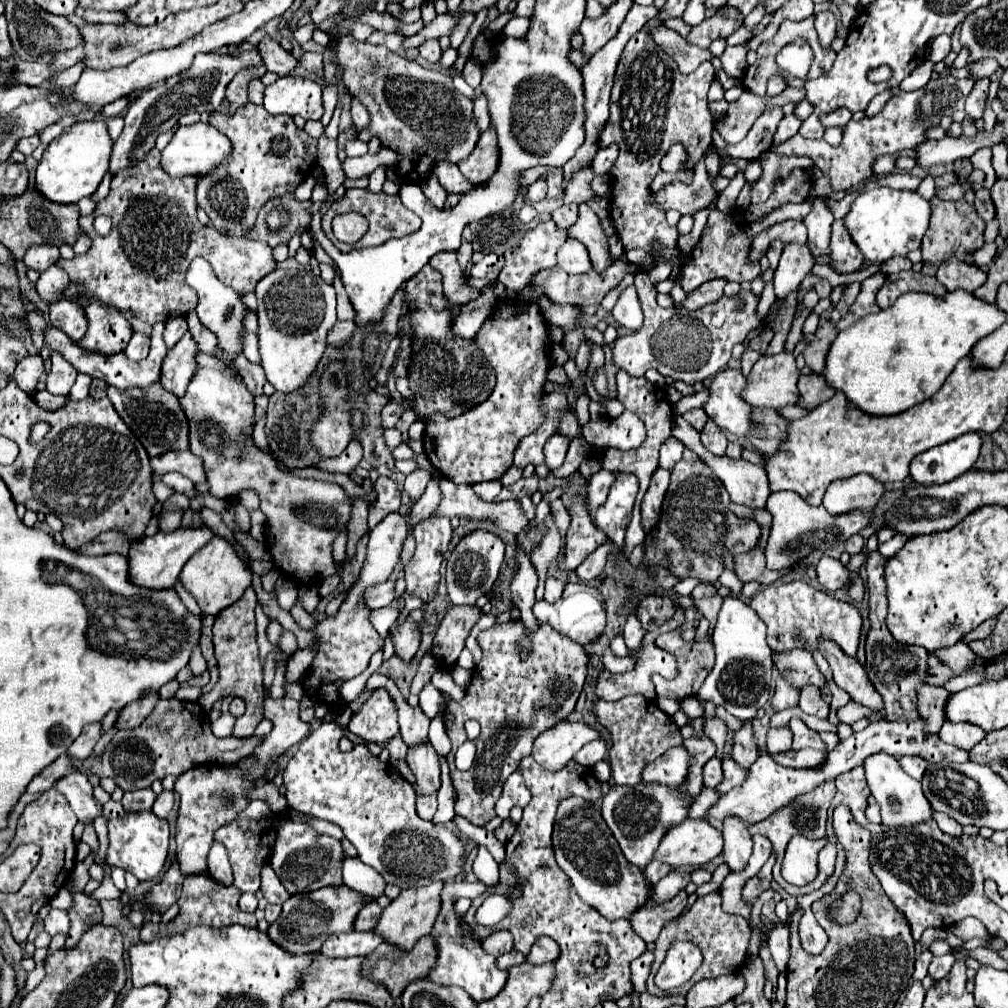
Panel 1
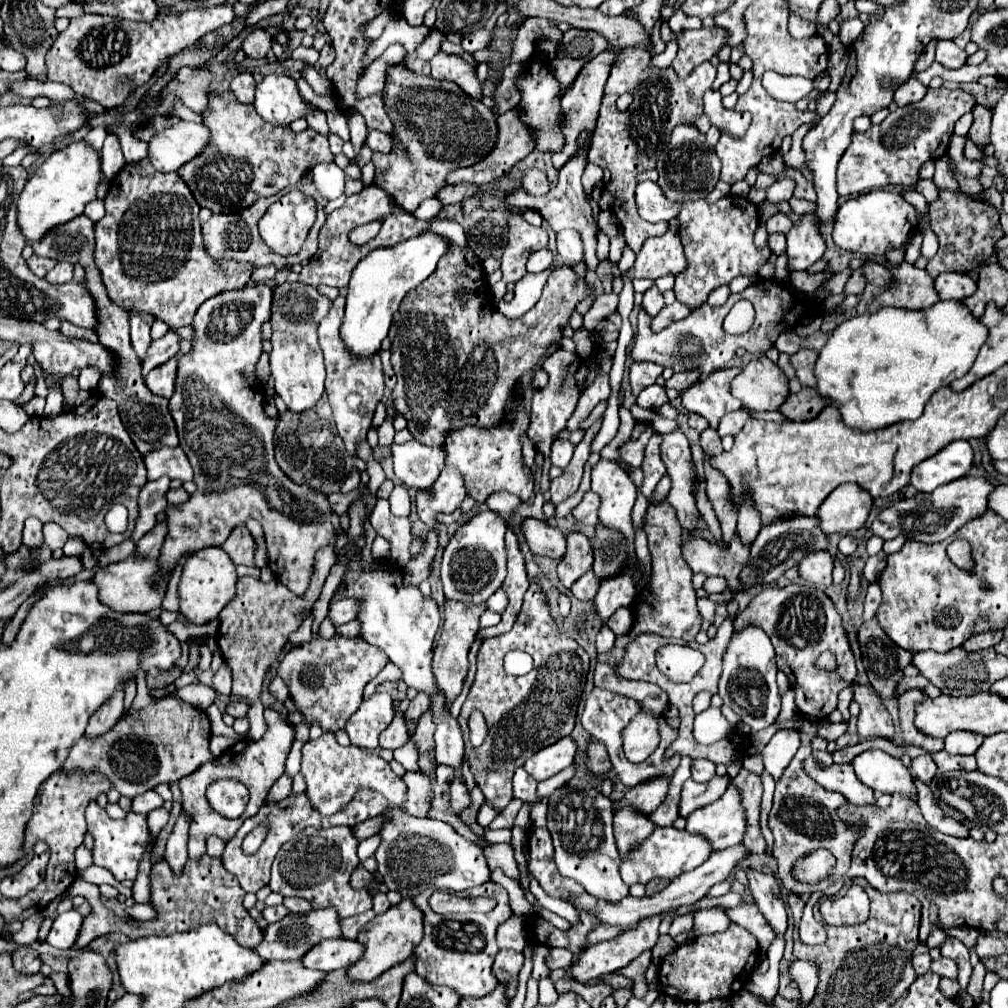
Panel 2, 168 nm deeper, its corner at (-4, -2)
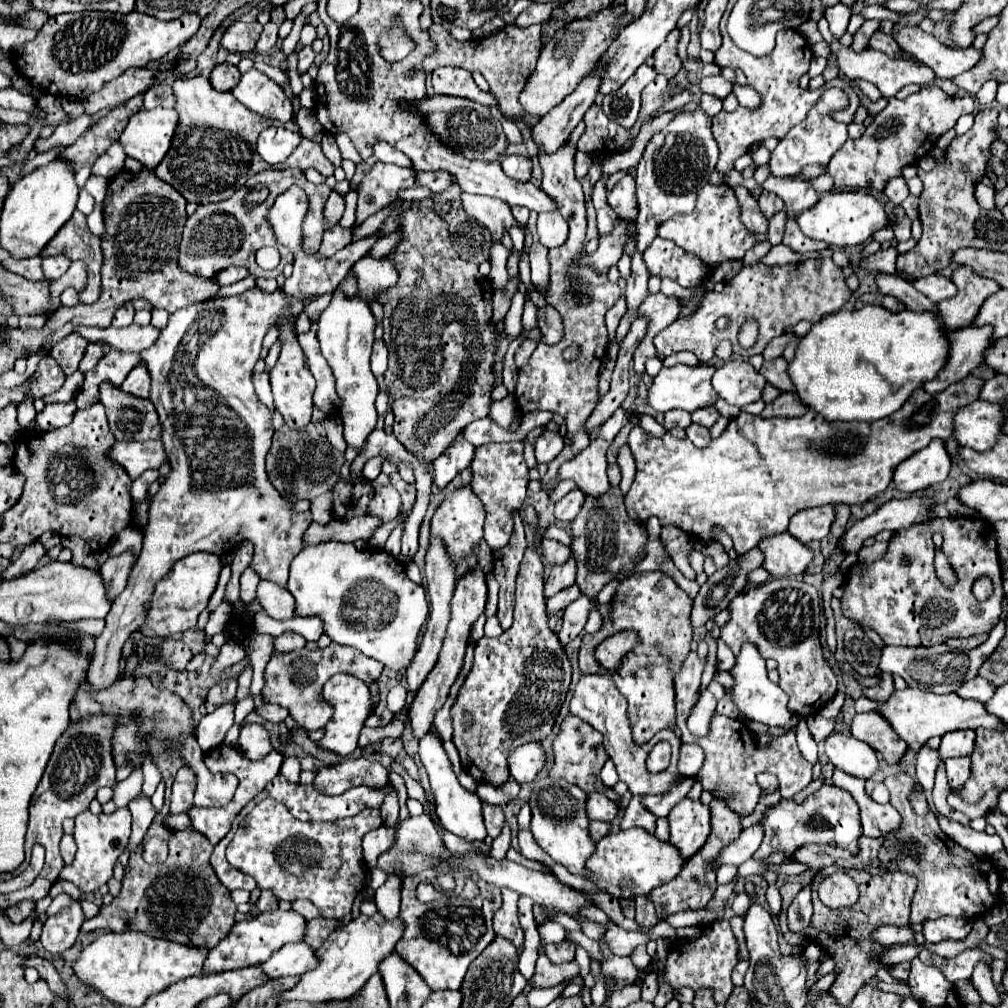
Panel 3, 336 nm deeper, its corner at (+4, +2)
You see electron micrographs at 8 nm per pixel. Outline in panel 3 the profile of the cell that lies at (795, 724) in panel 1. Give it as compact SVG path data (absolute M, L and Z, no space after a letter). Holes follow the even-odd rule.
M822 785L822 789L812 793L802 805L794 805L794 801L788 799L770 807L762 819L762 827L764 841L752 855L754 859L766 859L774 851L782 851L788 859L798 847L808 843L834 843L838 847L846 847L848 851L856 851L856 841L862 835L858 803L848 791L830 785Z

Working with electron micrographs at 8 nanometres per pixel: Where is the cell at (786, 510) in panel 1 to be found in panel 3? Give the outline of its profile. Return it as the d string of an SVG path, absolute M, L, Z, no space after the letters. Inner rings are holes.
M754 547L754 551L730 559L724 569L718 569L714 575L710 575L694 597L690 615L692 627L704 627L710 619L714 619L716 613L726 609L728 603L746 587L746 575L758 569L760 563L762 555L758 555L758 549Z

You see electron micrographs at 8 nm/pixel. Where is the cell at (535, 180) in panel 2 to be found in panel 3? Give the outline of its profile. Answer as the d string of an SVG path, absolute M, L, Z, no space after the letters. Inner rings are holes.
M506 155L502 159L502 169L508 177L518 179L518 181L530 181L530 173L532 173L532 161L528 157L522 155Z

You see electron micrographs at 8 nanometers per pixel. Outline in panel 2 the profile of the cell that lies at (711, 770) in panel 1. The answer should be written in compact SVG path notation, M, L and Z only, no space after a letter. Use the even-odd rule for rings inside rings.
M694 759L694 767L692 767L692 779L706 783L716 775L716 765L712 761L706 759Z

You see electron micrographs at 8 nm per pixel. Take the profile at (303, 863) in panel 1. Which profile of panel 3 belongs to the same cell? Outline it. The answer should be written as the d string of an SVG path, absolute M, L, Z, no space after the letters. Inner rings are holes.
M274 799L260 801L240 823L234 839L226 849L228 863L252 875L260 889L272 889L282 901L308 899L328 919L350 915L358 891L364 887L366 869L362 865L364 833L382 825L380 809L366 807L354 817L340 823L302 823L294 819L286 807ZM314 845L320 847L314 853Z

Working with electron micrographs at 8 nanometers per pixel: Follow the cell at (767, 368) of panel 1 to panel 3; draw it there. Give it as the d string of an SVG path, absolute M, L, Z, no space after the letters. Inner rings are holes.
M730 359L712 377L716 393L730 405L744 407L762 397L766 381L762 375L744 359Z

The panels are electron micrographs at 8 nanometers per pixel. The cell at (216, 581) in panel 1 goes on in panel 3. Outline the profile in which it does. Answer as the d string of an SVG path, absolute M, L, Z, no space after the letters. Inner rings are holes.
M194 553L186 559L180 559L156 585L150 601L150 609L146 611L146 621L140 625L144 637L170 637L182 633L196 625L200 611L208 605L220 575L220 557Z

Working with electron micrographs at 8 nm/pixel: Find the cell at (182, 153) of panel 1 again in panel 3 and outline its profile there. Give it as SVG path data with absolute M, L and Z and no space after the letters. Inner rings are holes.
M140 109L130 117L118 141L128 157L140 161L146 169L154 169L170 149L176 123L178 115L174 109Z

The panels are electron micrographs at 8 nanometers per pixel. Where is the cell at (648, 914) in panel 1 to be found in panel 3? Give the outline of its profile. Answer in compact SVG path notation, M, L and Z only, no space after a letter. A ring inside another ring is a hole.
M540 955L536 961L536 971L530 979L532 987L554 987L564 979L570 977L578 977L578 965L576 961L564 963L564 965L556 965L552 961L548 961L546 955Z

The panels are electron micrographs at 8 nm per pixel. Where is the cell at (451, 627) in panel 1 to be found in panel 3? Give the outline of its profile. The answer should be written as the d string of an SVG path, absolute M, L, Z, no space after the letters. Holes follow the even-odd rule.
M476 565L474 569L470 569L468 573L464 573L456 581L456 591L454 591L454 597L452 597L452 603L450 603L448 633L446 633L446 639L444 639L440 657L436 661L436 667L428 673L426 681L418 689L416 699L414 699L414 703L412 703L410 711L408 711L408 717L412 721L412 729L414 729L414 735L416 737L422 737L422 735L428 733L436 711L444 705L450 687L452 687L452 683L456 681L456 677L458 677L458 673L462 669L464 653L466 653L466 647L468 647L468 637L470 637L470 627L484 613L484 605L486 605L486 579L484 579L482 569Z

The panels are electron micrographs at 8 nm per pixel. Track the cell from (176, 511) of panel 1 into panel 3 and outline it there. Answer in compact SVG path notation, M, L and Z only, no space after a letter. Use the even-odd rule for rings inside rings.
M124 553L120 557L110 557L102 567L100 567L100 577L104 581L106 589L106 599L112 603L126 587L130 569L132 569L134 557L130 553Z

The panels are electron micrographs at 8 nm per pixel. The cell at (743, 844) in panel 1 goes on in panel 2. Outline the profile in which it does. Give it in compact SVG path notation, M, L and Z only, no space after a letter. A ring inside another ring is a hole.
M752 867L746 869L746 875L748 875L748 889L758 903L758 909L770 921L776 935L784 933L788 925L788 917L786 917L786 903L782 901L780 885L776 877L760 873Z

